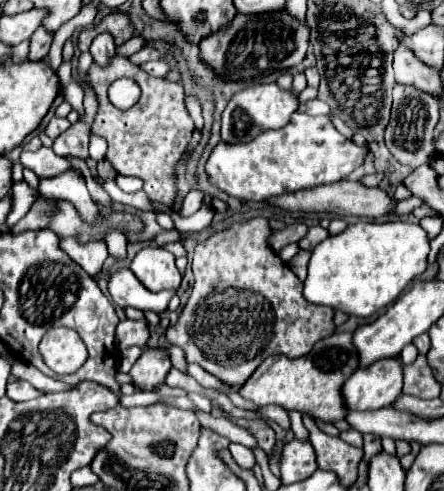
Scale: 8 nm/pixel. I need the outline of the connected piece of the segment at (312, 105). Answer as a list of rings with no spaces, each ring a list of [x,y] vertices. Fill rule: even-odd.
[[[309,100],[305,104],[299,106],[299,112],[305,112],[305,114],[311,114],[311,116],[331,116],[331,110],[327,104],[319,102],[319,100]]]

